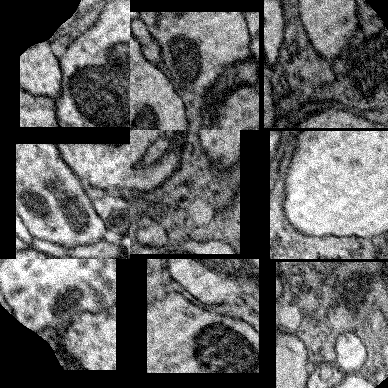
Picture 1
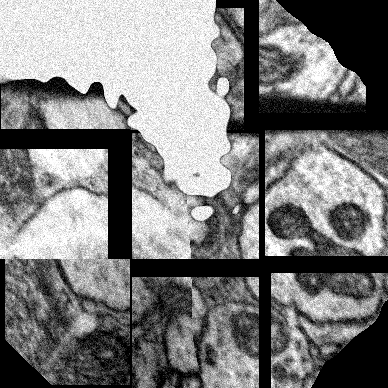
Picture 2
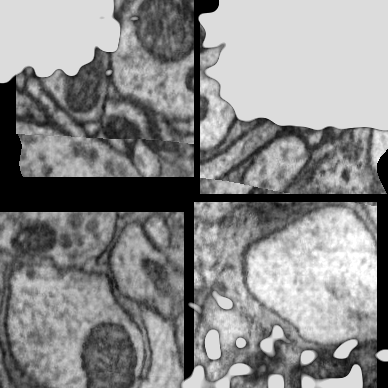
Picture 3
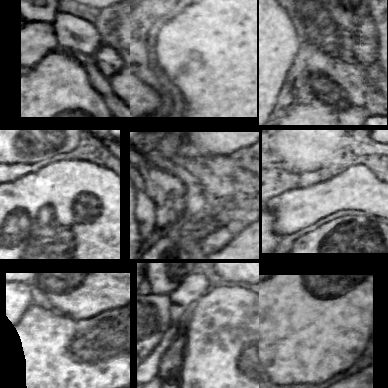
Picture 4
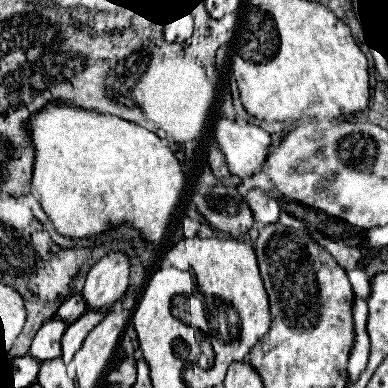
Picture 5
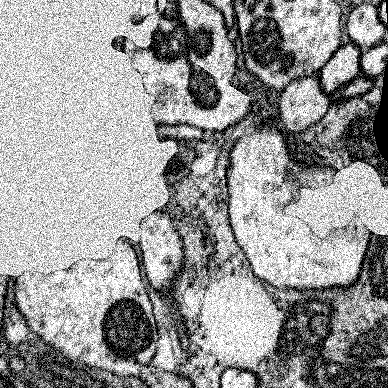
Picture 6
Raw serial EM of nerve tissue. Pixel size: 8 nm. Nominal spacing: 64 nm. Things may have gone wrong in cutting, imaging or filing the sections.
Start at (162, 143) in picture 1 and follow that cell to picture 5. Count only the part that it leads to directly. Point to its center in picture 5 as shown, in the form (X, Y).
(180, 257)

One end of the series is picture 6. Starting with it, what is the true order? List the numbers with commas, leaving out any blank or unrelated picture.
6, 2, 5, 4, 3, 1

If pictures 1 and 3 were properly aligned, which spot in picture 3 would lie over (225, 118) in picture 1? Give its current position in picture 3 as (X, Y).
(260, 157)

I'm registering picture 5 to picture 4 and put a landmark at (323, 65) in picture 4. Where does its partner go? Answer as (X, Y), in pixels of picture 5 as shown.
(107, 67)

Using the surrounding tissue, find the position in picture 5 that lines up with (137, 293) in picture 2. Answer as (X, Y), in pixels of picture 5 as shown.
(97, 226)

